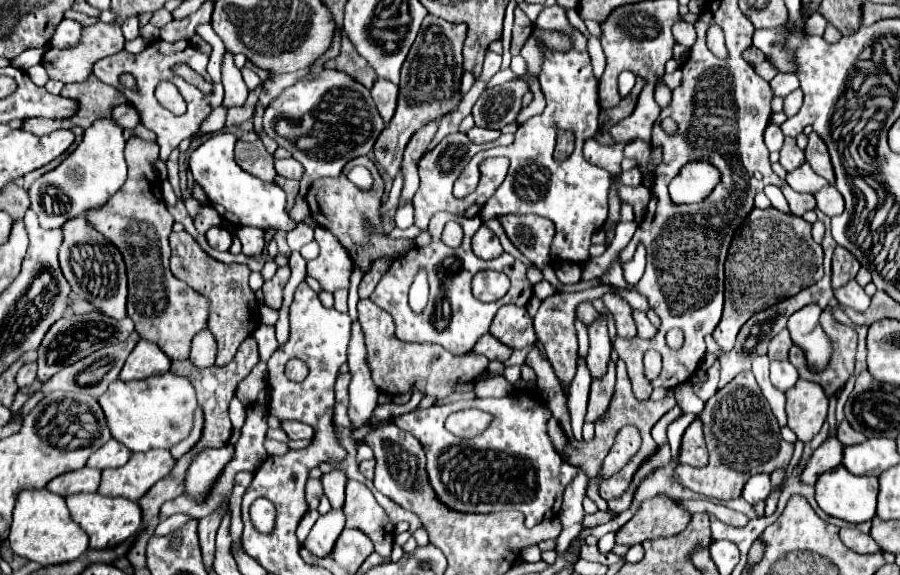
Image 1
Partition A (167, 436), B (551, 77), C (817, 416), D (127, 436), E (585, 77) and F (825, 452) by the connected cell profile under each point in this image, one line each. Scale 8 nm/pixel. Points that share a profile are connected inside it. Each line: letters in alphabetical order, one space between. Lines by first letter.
A D
B E
C
F

